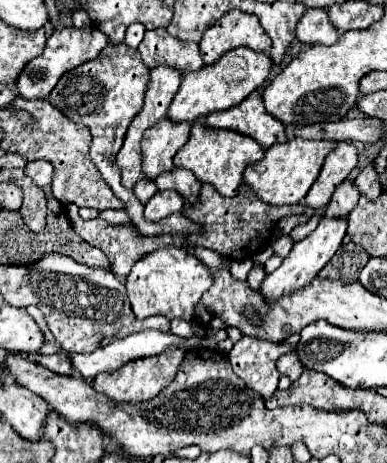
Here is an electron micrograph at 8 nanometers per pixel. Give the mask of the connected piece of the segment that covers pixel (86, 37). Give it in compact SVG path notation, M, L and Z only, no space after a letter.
M71 26L71 28L63 28L63 30L53 30L51 36L47 38L43 54L33 58L25 66L25 70L21 72L21 78L17 80L19 96L23 96L23 98L39 98L39 100L47 98L49 92L55 88L55 84L59 82L59 78L65 72L69 72L69 70L73 70L73 68L97 58L99 52L107 44L109 44L109 38L105 38L105 34L101 34L101 30L91 28L91 26L85 26L85 28Z

